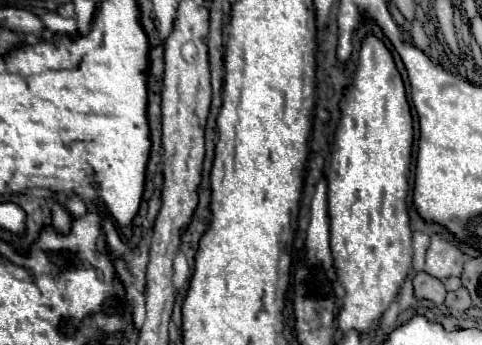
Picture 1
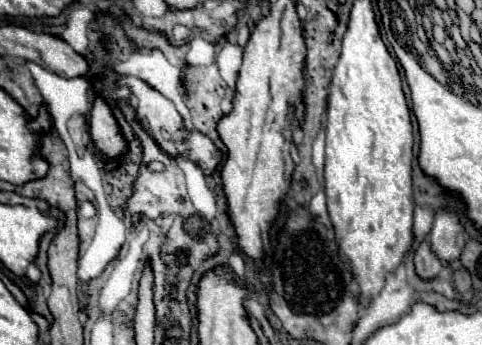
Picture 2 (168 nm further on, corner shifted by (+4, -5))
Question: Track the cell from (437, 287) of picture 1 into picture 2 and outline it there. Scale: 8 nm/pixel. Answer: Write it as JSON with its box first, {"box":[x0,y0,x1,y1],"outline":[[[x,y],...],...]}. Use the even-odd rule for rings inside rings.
{"box":[415,242,443,280],"outline":[[[423,242],[417,248],[417,254],[415,254],[415,272],[417,272],[417,276],[423,278],[423,280],[433,280],[433,278],[439,276],[441,268],[443,268],[443,262],[439,258],[435,258],[429,244]]]}

